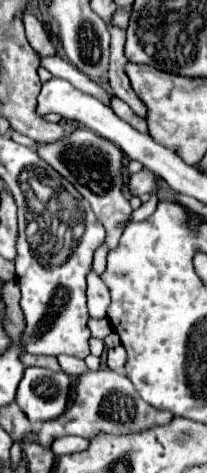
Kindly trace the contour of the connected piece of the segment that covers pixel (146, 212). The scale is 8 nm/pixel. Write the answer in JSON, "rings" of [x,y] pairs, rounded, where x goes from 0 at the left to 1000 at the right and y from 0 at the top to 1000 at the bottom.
{"rings":[[[734,408],[715,427],[691,429],[662,444],[638,446],[618,471],[638,471],[638,467],[681,467],[734,455],[754,442],[758,429],[763,416],[749,408]]]}

